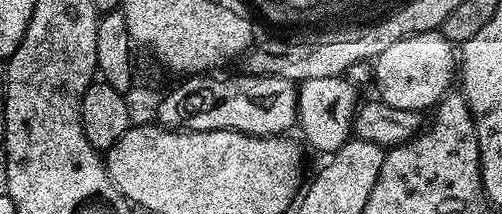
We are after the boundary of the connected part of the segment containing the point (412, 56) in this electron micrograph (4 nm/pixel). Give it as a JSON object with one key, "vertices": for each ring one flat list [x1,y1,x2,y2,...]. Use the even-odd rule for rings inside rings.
{"vertices":[[439,31,426,33,425,35,413,35,409,39,401,39,401,43,393,43,393,47,388,47,386,51,381,51,381,55,376,57,373,62,373,85,374,88,379,88,379,93,377,93,378,100,389,103,389,107,417,109,420,111,430,110,438,105,439,101,449,92,456,77,456,46]]}

